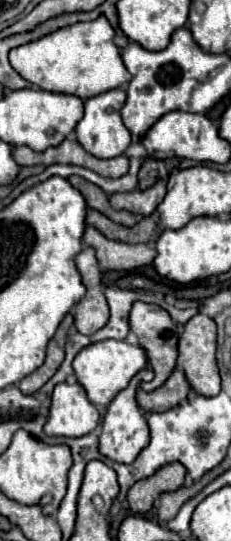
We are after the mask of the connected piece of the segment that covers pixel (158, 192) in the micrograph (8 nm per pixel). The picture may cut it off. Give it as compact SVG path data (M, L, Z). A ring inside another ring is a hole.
M156 181L146 191L136 189L136 191L130 191L130 193L114 193L110 197L110 205L114 209L130 211L130 213L146 217L146 215L154 213L154 209L164 199L164 195L166 195L166 183L164 181Z

